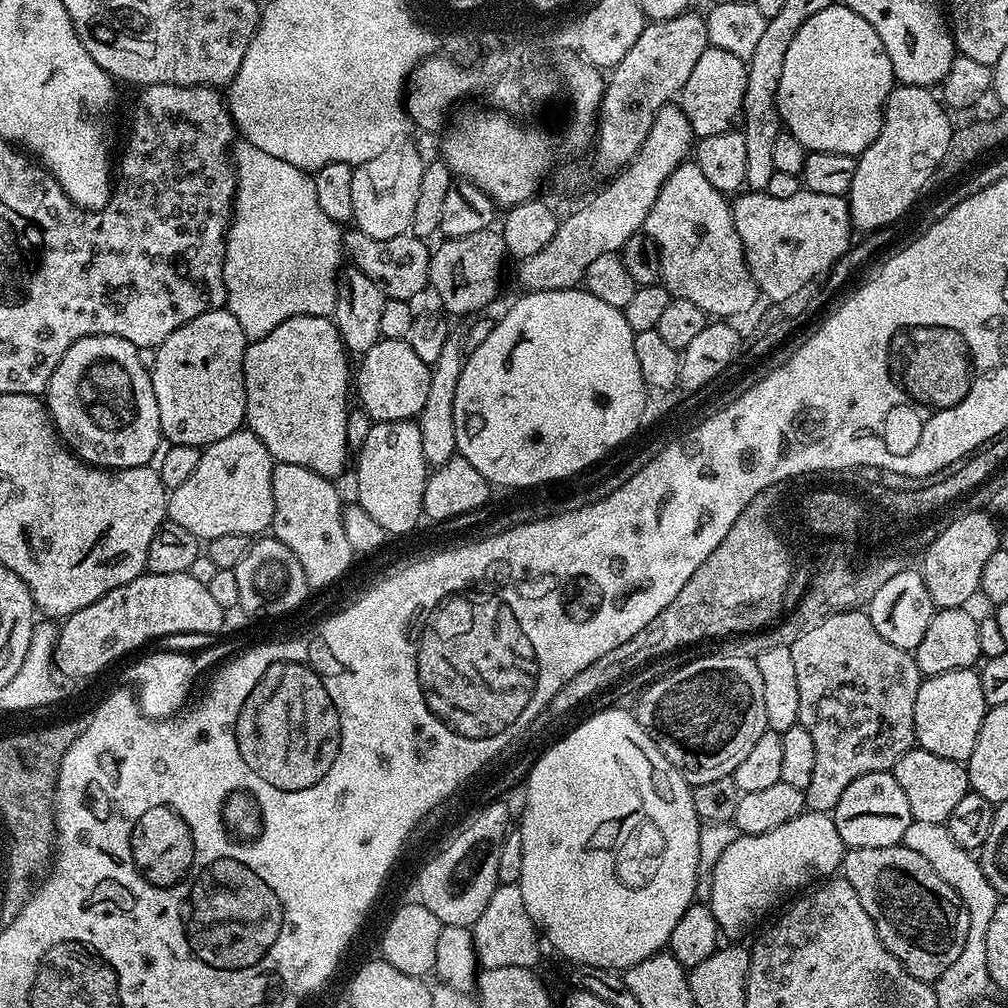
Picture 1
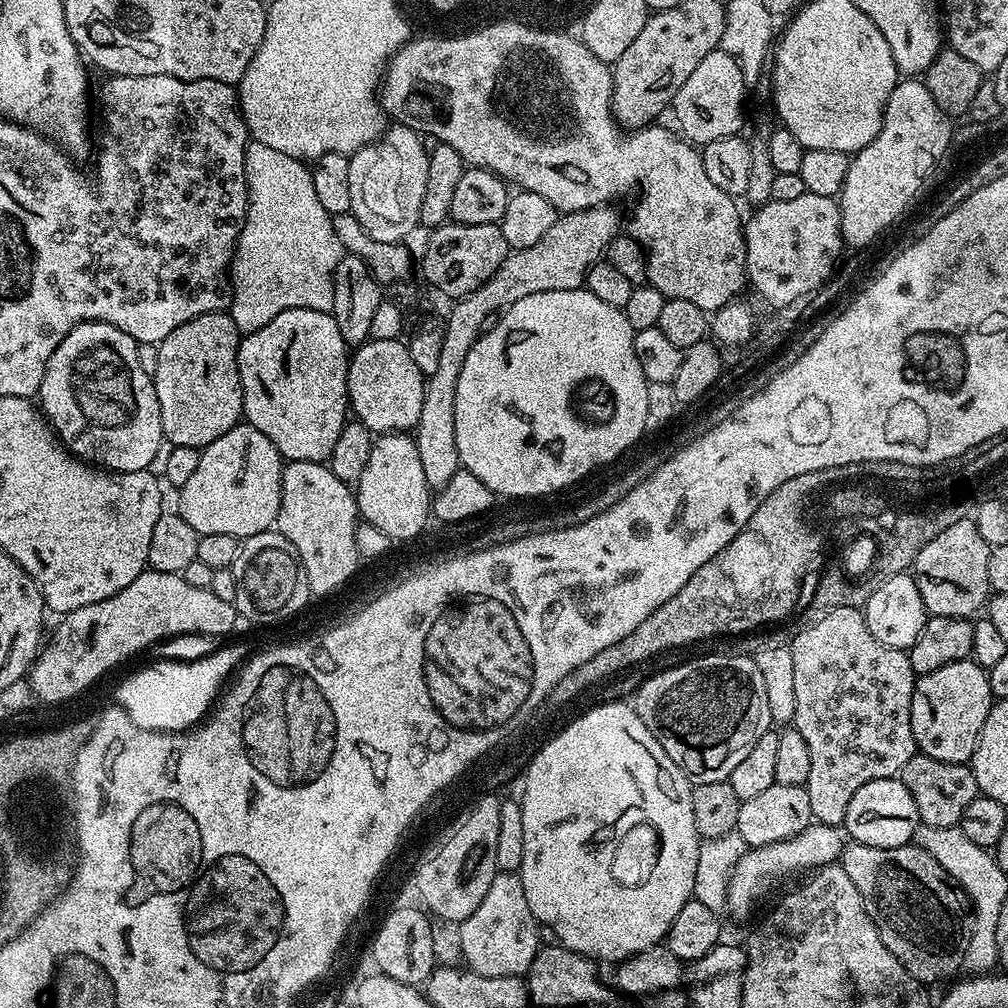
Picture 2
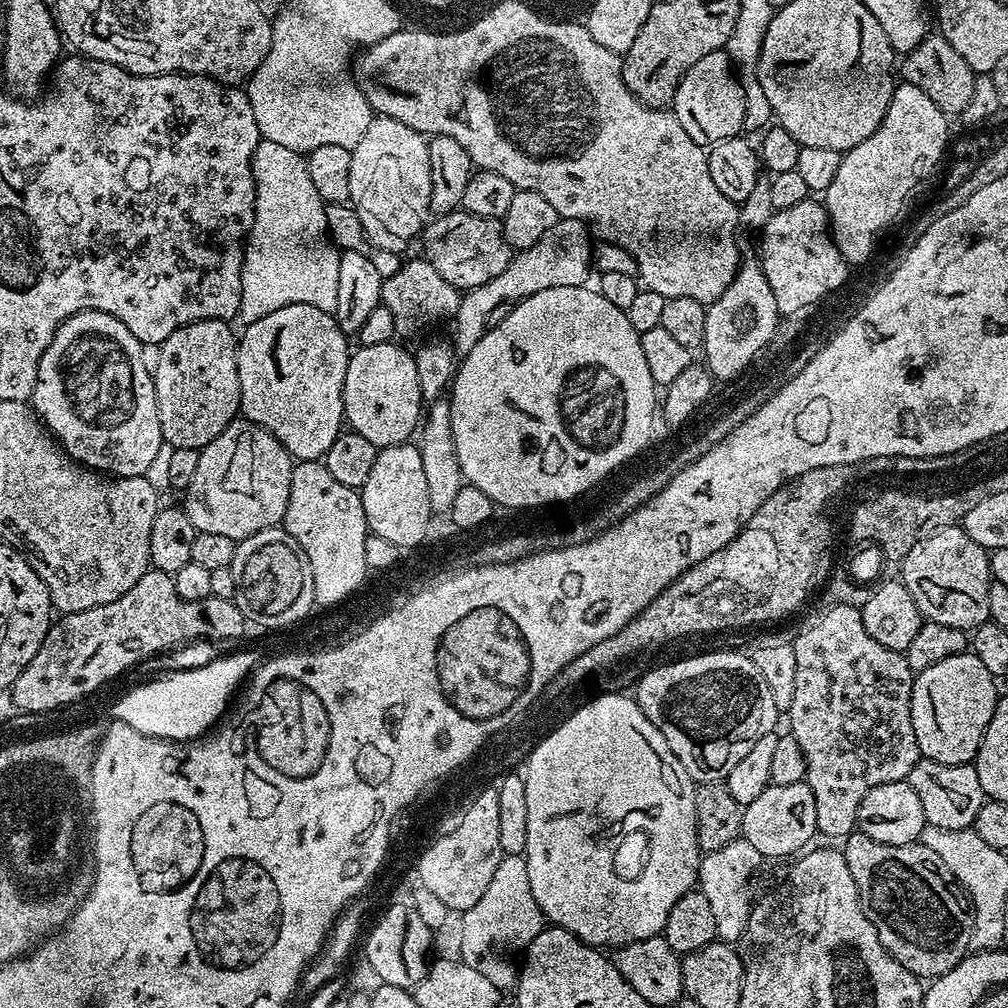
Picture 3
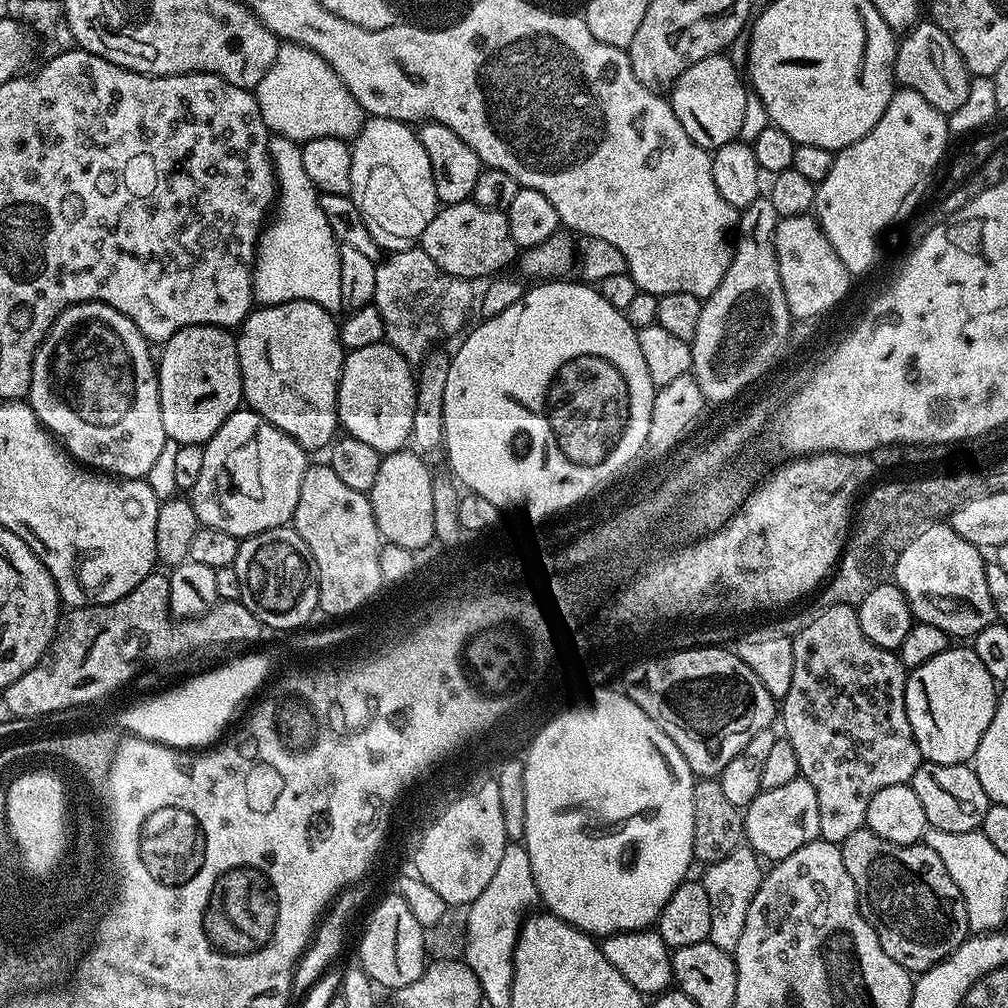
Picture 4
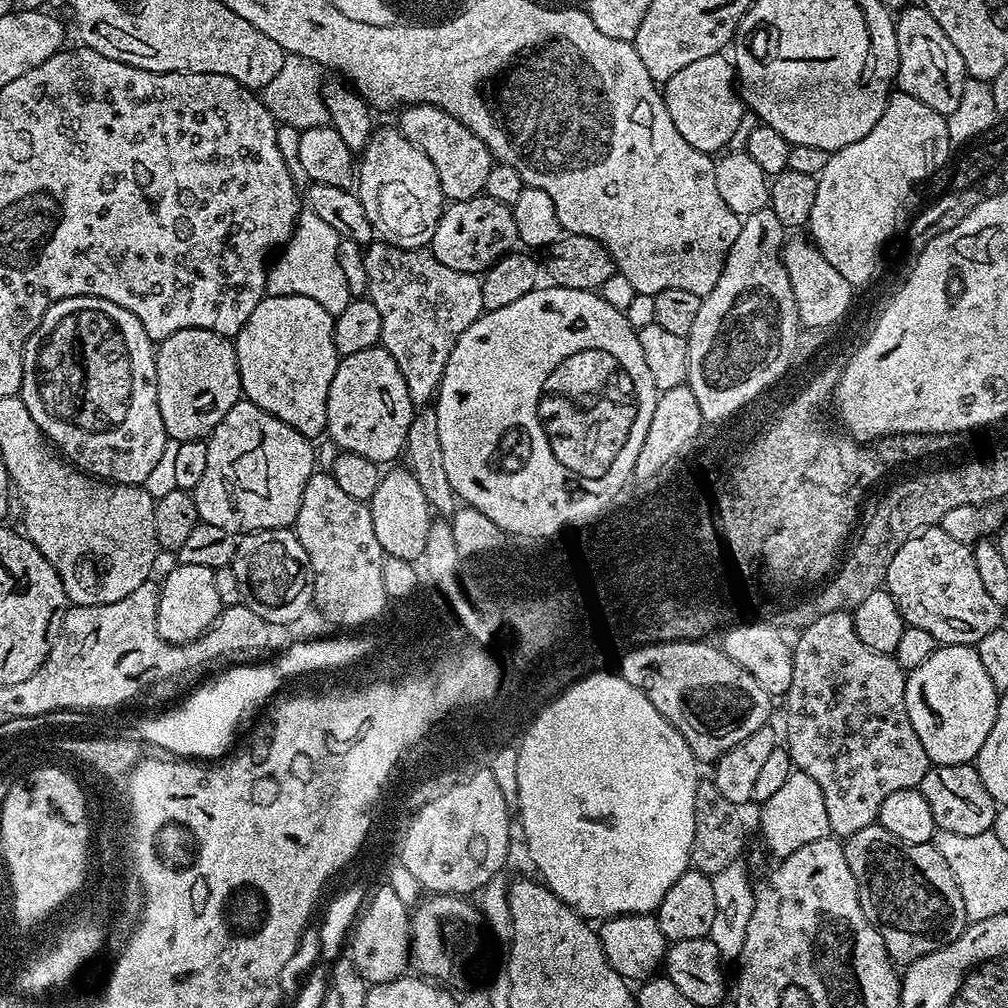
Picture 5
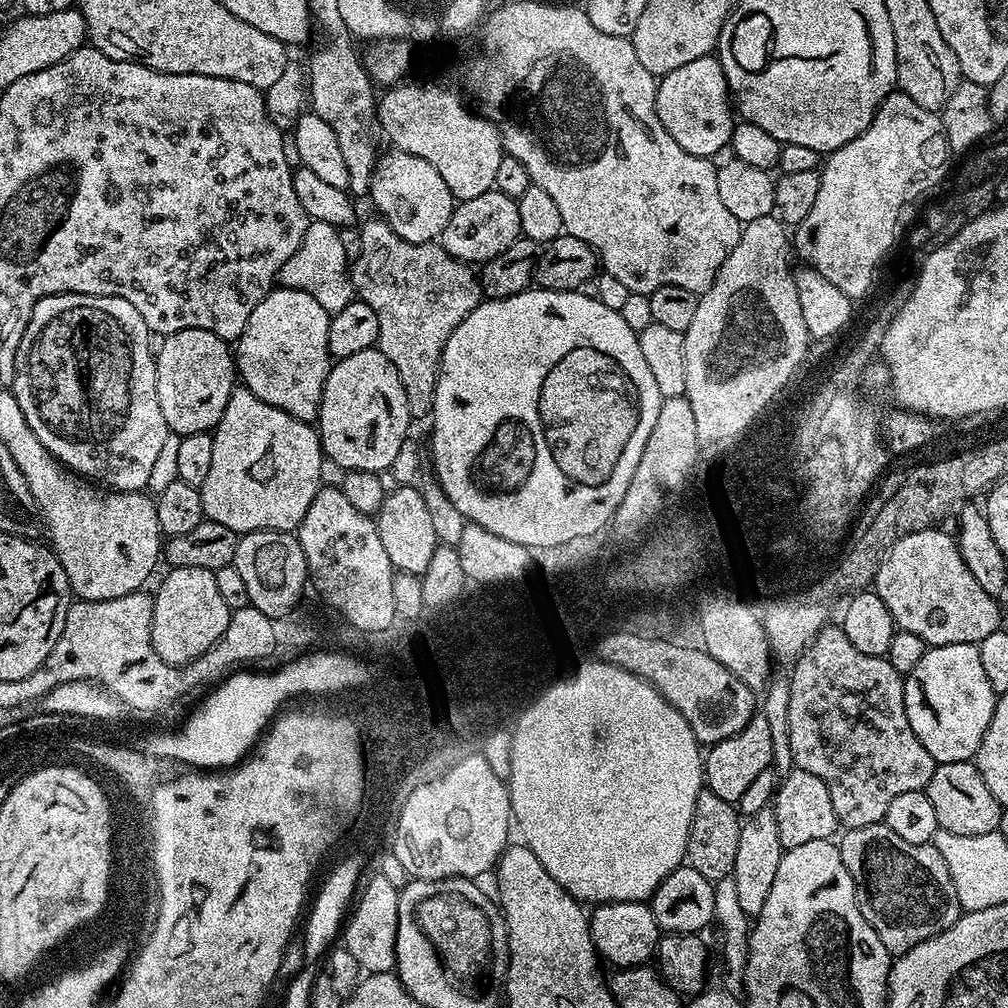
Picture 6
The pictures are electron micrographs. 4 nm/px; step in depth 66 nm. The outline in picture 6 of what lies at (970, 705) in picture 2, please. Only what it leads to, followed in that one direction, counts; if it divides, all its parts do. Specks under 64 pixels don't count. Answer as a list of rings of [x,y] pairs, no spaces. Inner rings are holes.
[[[947,644],[946,646],[929,647],[925,651],[922,662],[918,662],[918,666],[914,666],[914,670],[910,670],[904,676],[904,701],[906,702],[906,718],[910,722],[910,730],[914,730],[914,734],[918,734],[918,742],[922,742],[922,746],[926,746],[926,750],[936,759],[937,764],[962,762],[975,757],[976,752],[980,749],[982,738],[992,721],[997,699],[998,693],[990,686],[986,673],[982,671],[982,658],[978,658],[978,647],[974,644]]]

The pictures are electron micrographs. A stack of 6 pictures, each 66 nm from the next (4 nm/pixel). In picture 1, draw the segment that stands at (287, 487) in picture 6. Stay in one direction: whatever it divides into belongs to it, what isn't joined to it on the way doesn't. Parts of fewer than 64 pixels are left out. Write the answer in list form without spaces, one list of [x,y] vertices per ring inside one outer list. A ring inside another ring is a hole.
[[[247,430],[229,434],[201,451],[198,466],[182,486],[171,489],[167,519],[190,530],[202,542],[222,534],[259,537],[272,527],[274,518],[274,461],[266,446]]]

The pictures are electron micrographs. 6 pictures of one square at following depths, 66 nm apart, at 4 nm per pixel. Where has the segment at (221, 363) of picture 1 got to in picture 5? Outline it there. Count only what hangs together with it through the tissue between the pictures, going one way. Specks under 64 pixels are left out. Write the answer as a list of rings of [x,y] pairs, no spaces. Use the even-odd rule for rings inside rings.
[[[187,328],[159,341],[156,354],[158,410],[170,440],[204,440],[242,398],[236,346],[229,337]]]

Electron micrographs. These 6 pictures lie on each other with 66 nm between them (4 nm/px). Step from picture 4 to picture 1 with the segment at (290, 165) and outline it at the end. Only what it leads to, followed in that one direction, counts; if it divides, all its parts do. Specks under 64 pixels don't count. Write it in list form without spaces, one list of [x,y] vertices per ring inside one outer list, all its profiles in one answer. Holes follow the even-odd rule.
[[[243,138],[237,139],[231,149],[232,164],[236,168],[236,200],[232,203],[232,219],[228,222],[228,235],[224,238],[224,281],[226,282],[226,305],[230,314],[238,318],[238,326],[242,326],[242,334],[247,340],[261,340],[274,330],[274,326],[282,326],[295,316],[327,316],[331,317],[336,308],[336,285],[341,275],[340,260],[344,256],[344,232],[341,225],[335,224],[333,220],[322,211],[318,203],[314,182],[309,173],[304,172],[298,166],[290,166],[290,162],[282,162],[282,158],[274,158],[266,154],[266,150],[258,150],[250,141]]]

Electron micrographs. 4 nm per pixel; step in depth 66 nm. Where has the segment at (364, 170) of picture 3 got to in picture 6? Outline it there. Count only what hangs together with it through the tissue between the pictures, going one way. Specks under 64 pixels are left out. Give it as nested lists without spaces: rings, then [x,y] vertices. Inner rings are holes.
[[[396,149],[383,153],[377,160],[368,196],[378,208],[377,213],[398,236],[418,244],[439,239],[456,205],[442,174],[430,162]]]

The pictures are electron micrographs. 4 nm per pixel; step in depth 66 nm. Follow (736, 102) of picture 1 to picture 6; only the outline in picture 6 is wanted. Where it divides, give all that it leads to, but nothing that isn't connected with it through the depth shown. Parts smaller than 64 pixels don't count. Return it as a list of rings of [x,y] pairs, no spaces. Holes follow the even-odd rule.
[[[715,55],[694,58],[694,62],[686,62],[686,66],[678,66],[678,70],[670,70],[670,74],[659,77],[656,109],[670,136],[690,154],[710,158],[718,150],[729,147],[734,127],[734,104],[730,99],[726,74]]]

